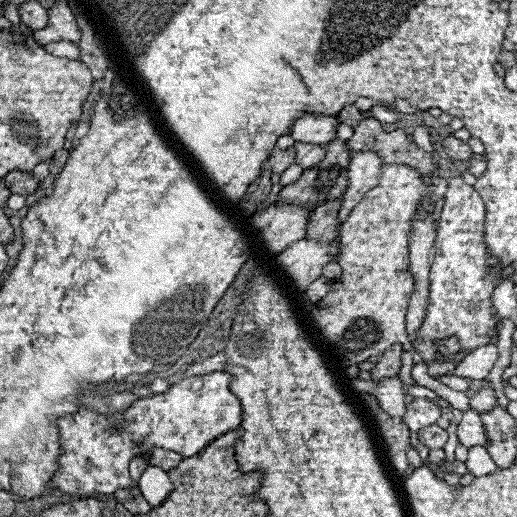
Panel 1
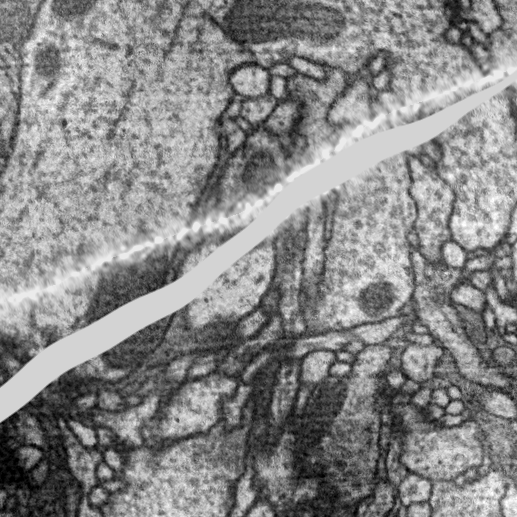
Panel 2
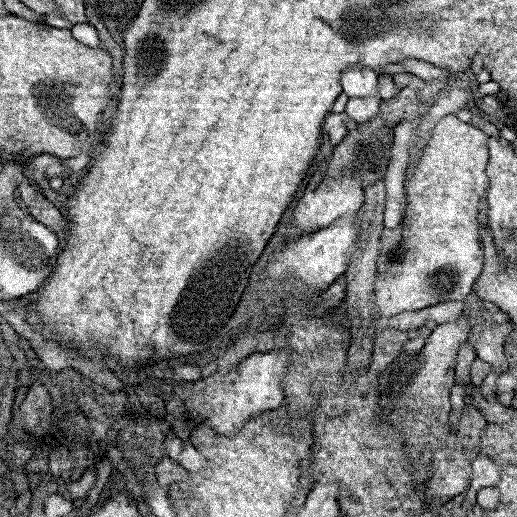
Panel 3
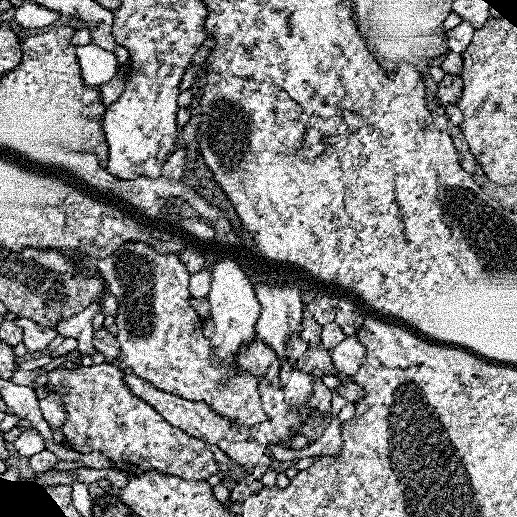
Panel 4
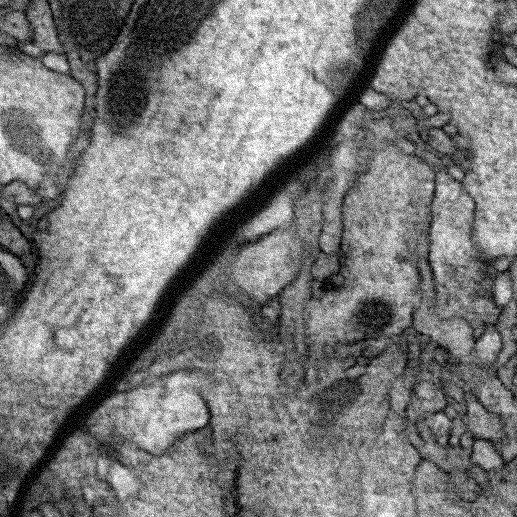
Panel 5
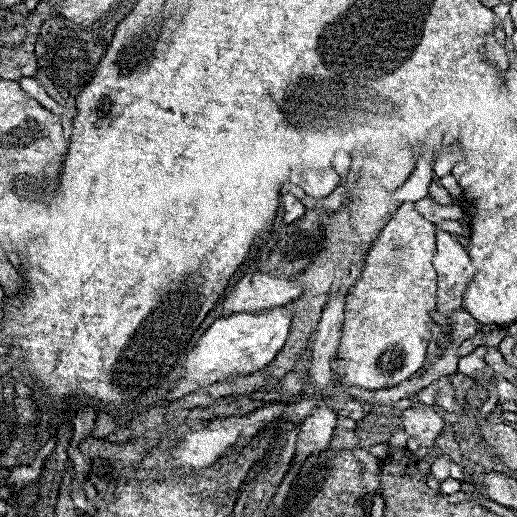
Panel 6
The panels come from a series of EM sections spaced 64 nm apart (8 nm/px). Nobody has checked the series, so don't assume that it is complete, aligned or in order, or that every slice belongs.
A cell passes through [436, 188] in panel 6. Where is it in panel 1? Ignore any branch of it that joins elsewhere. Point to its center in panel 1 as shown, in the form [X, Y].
[456, 149]

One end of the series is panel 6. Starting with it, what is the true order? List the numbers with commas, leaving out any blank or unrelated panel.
6, 2, 3, 5, 1, 4

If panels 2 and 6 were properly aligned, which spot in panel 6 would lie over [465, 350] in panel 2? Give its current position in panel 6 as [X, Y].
[466, 424]

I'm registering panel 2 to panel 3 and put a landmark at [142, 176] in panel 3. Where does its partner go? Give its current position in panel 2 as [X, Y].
[40, 187]

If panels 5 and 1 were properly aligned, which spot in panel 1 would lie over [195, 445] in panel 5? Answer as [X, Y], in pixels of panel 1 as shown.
[225, 446]

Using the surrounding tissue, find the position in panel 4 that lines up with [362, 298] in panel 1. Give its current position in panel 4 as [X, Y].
[170, 344]

